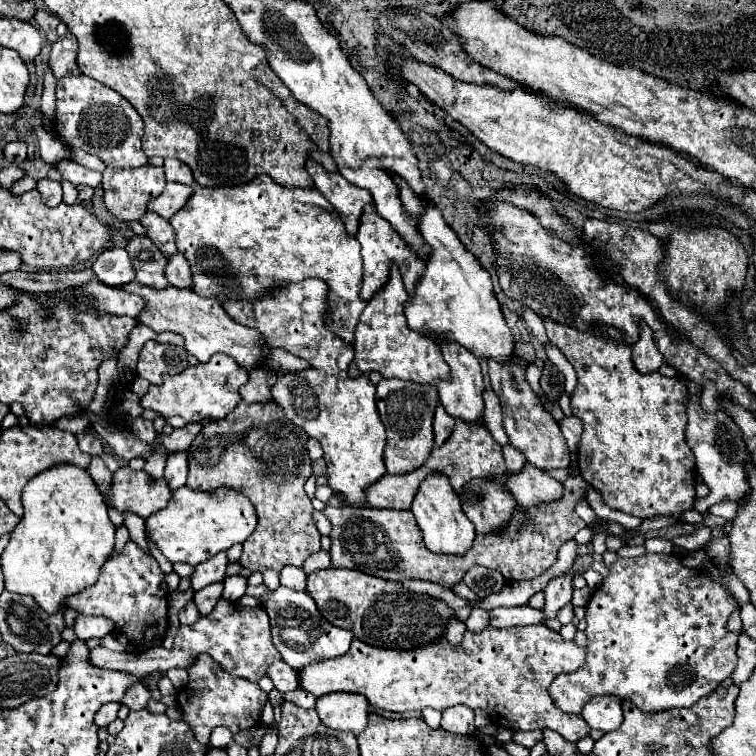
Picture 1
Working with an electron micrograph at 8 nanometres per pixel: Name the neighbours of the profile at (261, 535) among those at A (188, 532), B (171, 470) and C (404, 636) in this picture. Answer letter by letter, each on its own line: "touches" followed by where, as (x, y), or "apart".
A: touches (237, 493)
B: touches (187, 468)
C: touches (309, 556)

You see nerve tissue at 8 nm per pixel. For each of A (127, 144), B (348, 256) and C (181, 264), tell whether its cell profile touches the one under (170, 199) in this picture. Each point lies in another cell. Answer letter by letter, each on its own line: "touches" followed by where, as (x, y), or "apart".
A: apart
B: touches (186, 203)
C: apart

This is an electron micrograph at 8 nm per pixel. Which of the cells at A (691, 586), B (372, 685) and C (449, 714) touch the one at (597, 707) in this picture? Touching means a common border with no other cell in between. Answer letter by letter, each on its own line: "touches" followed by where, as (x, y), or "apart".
A: touches (601, 694)
B: touches (584, 721)
C: apart

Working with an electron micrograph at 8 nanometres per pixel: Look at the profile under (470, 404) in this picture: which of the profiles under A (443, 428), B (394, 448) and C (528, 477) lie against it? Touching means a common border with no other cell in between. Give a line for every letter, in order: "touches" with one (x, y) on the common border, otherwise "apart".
A: touches (447, 413)
B: touches (437, 395)
C: apart

